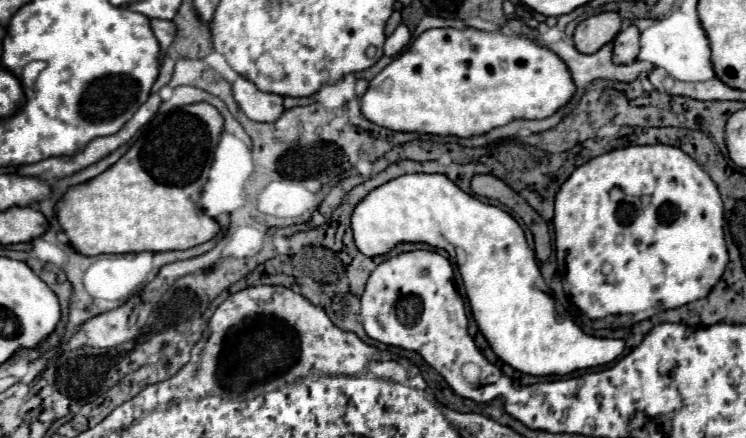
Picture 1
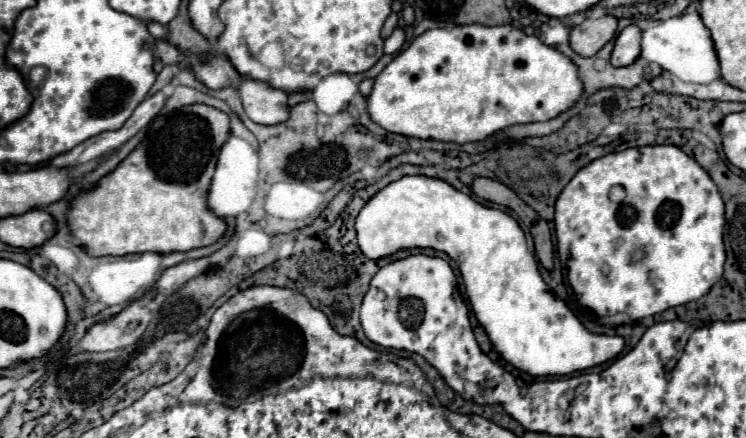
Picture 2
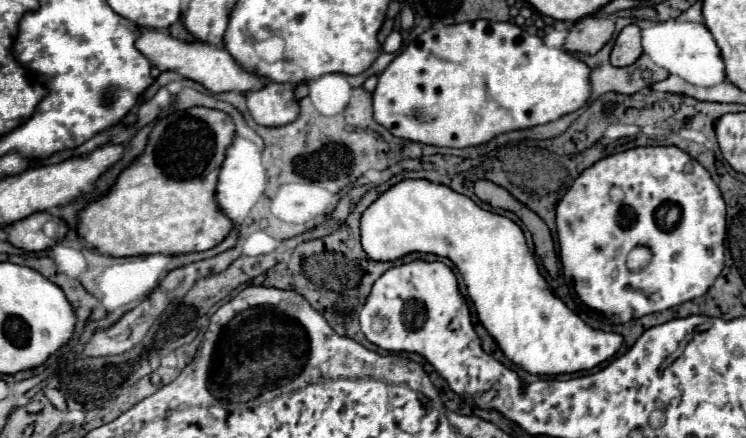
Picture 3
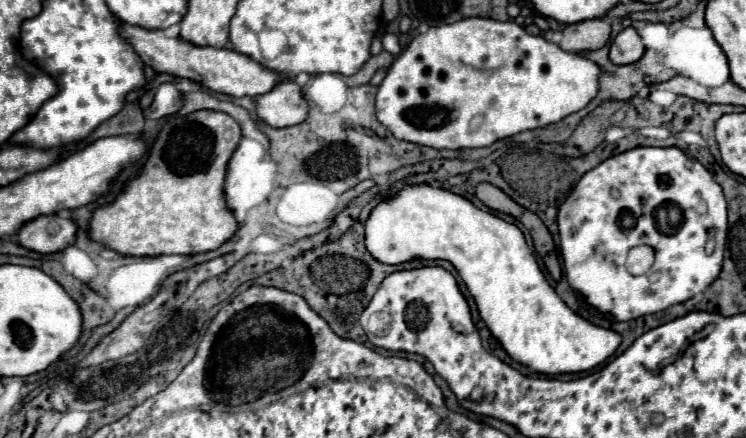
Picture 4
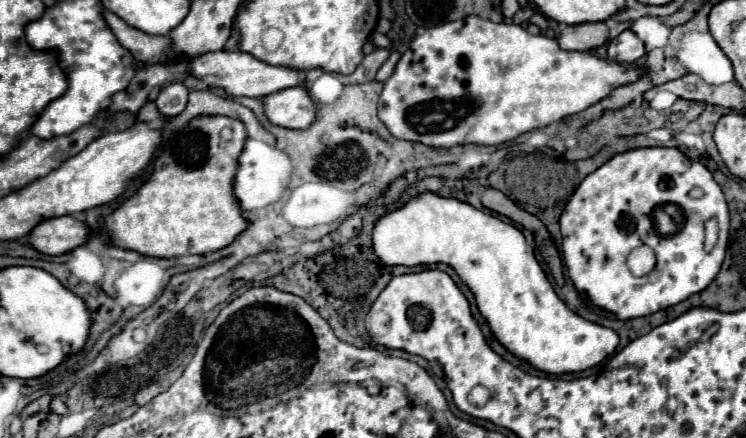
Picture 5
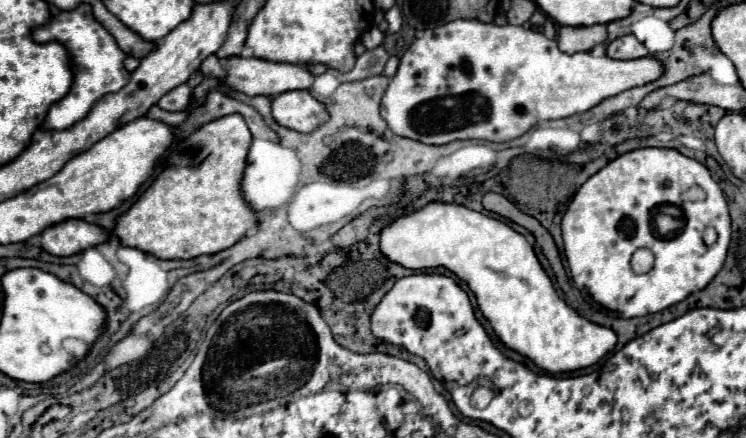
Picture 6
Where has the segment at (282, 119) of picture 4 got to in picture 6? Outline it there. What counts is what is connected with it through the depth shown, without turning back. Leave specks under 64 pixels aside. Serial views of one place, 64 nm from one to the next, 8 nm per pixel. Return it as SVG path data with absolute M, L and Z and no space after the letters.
M288 90L272 96L272 118L290 130L312 132L328 120L324 104L320 104L308 90Z

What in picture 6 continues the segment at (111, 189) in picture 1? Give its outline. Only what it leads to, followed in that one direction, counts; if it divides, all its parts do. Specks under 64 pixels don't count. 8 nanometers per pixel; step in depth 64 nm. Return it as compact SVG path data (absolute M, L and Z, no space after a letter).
M236 114L212 120L212 124L196 128L190 136L178 138L170 148L166 168L158 174L150 188L140 194L140 198L116 218L114 234L120 238L120 244L138 248L162 260L188 260L202 254L216 254L234 246L250 228L256 226L254 210L240 196L240 178L246 168L246 154L250 144L252 134L248 132L244 118Z

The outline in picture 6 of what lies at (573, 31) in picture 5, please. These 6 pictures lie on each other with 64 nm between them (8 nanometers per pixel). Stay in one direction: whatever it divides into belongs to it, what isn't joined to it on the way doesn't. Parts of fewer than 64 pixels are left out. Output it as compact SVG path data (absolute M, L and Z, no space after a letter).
M604 24L594 26L560 26L558 30L558 46L566 54L574 54L580 50L592 50L596 44L606 42L608 30Z

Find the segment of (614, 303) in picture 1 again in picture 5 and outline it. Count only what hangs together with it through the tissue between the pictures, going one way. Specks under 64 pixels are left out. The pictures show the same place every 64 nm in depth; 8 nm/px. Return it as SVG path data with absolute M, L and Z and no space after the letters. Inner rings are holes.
M636 148L622 154L616 154L606 164L602 164L598 170L588 174L576 192L570 196L568 204L564 206L564 212L560 216L560 230L562 230L562 256L564 264L568 268L568 276L576 290L584 290L590 302L598 308L604 308L612 314L616 314L618 320L630 320L638 316L648 316L658 310L664 310L668 306L674 306L692 294L702 292L720 272L720 264L724 260L730 240L730 214L726 198L722 188L716 184L712 174L706 166L702 166L696 160L690 160L684 156L678 148ZM624 174L650 174L644 176L642 182L634 182L634 196L628 198L624 204ZM694 188L702 190L700 198L692 198L690 192ZM662 208L674 224L654 224L654 212ZM634 210L650 210L650 220L646 216L644 224L634 224ZM714 218L718 222L718 244L712 252L704 250L704 224ZM648 244L656 252L656 266L650 274L636 278L630 274L626 266L626 256L632 248Z

